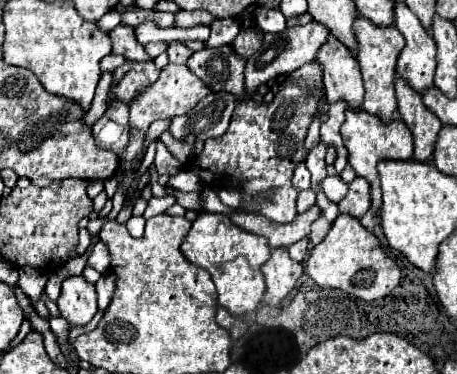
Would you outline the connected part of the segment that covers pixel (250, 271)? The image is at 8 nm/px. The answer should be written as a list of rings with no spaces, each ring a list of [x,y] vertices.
[[[199,213],[199,217],[191,223],[189,235],[181,243],[183,255],[203,267],[215,287],[217,287],[217,301],[225,307],[231,315],[245,315],[253,311],[265,293],[265,279],[261,275],[261,265],[269,259],[271,249],[265,237],[257,237],[255,233],[245,233],[245,229],[231,223],[231,219],[223,213]]]

